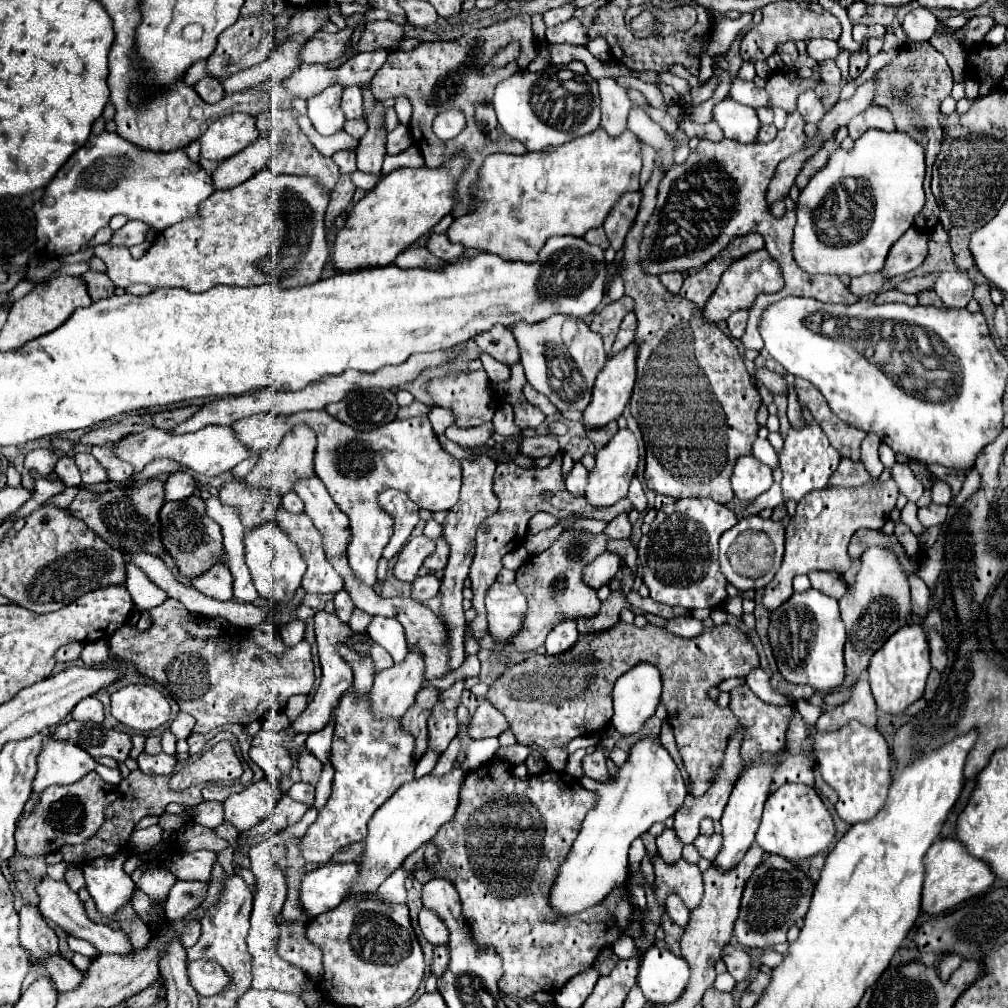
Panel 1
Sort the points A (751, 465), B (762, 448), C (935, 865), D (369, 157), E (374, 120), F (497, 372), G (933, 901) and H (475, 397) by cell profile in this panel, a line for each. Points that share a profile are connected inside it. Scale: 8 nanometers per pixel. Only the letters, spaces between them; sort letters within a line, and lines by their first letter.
A
B
C G
D E
F
H

